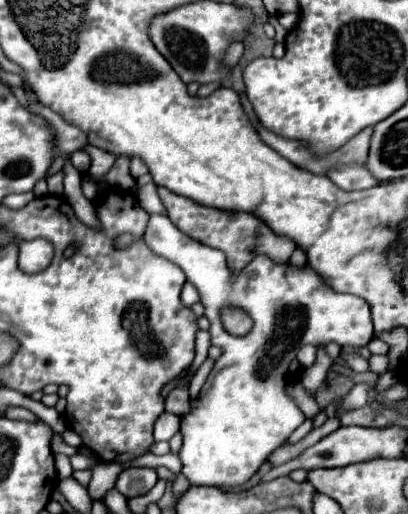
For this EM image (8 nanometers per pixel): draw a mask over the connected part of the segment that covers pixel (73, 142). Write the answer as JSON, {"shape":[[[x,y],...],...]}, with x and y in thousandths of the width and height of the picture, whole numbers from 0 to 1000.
{"shape":[[[74,202],[74,218],[98,222],[103,230],[113,230],[132,253],[137,253],[137,288],[147,300],[176,300],[186,292],[196,292],[216,272],[211,261],[196,257],[186,245],[162,241],[137,218],[127,218],[123,210],[103,206],[103,202]]]}

